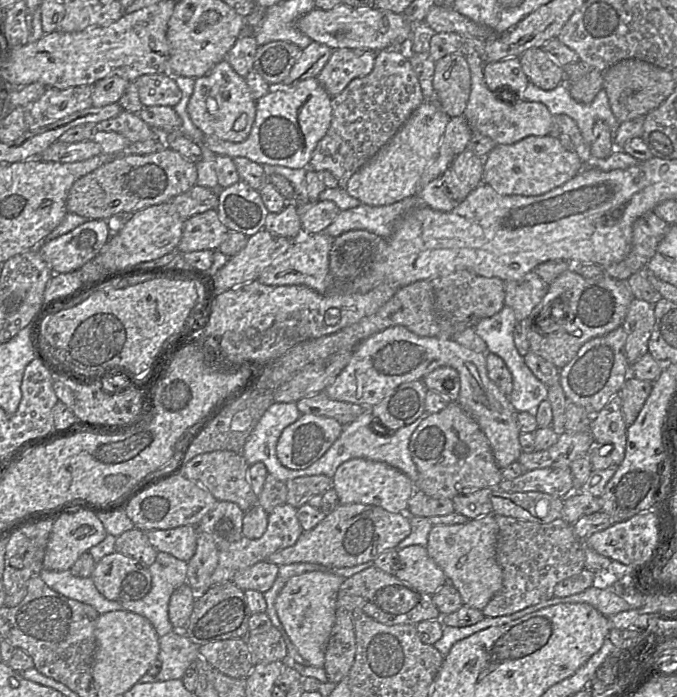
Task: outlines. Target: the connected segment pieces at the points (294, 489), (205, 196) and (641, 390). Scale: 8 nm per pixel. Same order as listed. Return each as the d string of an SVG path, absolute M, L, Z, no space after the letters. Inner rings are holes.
M312 475L297 477L285 482L287 487L286 503L295 508L299 508L317 494L333 488L332 478L325 475Z
M195 185L188 191L170 200L184 220L218 206L218 191Z
M631 375L626 379L618 394L622 399L623 419L627 428L635 422L651 390L652 382Z

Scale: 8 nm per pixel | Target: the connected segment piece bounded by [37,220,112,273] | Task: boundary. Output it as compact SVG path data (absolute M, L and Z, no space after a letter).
M89 220L37 249L54 273L68 273L93 260L111 237L106 220Z

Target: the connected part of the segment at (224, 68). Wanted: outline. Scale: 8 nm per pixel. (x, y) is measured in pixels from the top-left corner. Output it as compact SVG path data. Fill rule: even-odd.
M226 59L208 73L195 78L193 93L187 105L193 124L205 135L230 142L243 142L252 129L256 115L256 100L245 80Z

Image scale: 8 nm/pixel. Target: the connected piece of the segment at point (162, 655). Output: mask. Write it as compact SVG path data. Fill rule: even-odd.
M172 630L159 638L160 651L157 661L160 671L154 677L155 681L181 679L193 661L201 656L199 647L193 643L184 631Z

